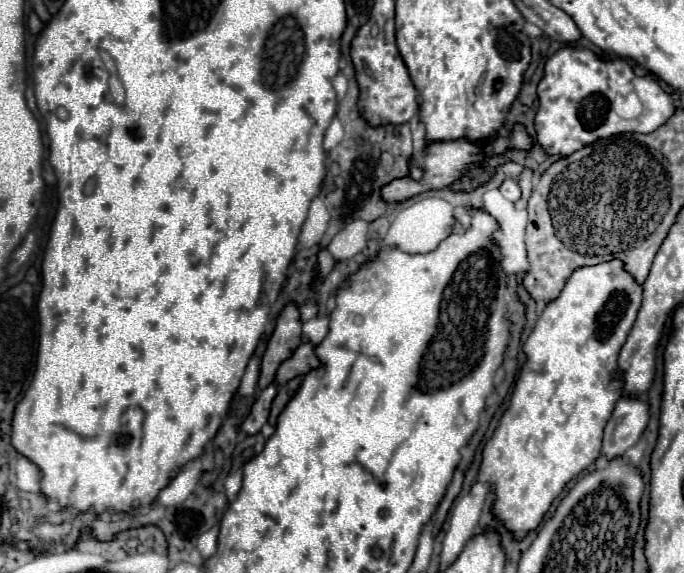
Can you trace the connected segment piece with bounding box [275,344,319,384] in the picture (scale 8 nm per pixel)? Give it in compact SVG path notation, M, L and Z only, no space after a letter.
M301 344L289 360L285 360L275 376L275 384L287 384L295 376L305 376L313 368L319 366L319 358L315 354L315 344Z

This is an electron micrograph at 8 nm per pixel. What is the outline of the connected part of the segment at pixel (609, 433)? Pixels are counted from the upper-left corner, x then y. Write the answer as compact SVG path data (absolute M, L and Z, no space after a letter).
M621 396L615 404L613 416L605 426L603 456L607 460L623 456L631 446L635 446L647 426L649 406L637 398Z

